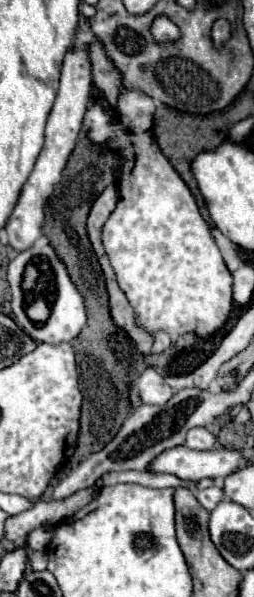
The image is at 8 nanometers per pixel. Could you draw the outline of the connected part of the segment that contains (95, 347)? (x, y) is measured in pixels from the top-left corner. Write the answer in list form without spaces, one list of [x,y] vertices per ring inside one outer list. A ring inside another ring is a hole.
[[[81,138],[67,160],[67,166],[63,170],[59,184],[55,186],[55,192],[45,204],[43,234],[51,242],[53,250],[59,254],[59,260],[67,266],[67,272],[71,274],[71,280],[75,282],[79,294],[83,294],[83,300],[87,306],[87,326],[81,330],[81,334],[73,342],[77,364],[81,370],[81,394],[83,394],[81,430],[79,430],[79,440],[77,440],[73,460],[81,460],[83,456],[101,450],[107,442],[113,440],[113,436],[119,432],[123,420],[127,418],[131,410],[129,386],[147,366],[161,368],[171,358],[169,350],[163,356],[159,354],[157,358],[139,354],[135,342],[125,334],[125,330],[115,326],[111,318],[105,278],[97,262],[97,256],[91,248],[91,242],[87,238],[85,220],[87,220],[89,208],[93,200],[109,184],[115,182],[119,164],[121,160],[115,154],[103,154],[99,148],[93,148],[87,138]]]

